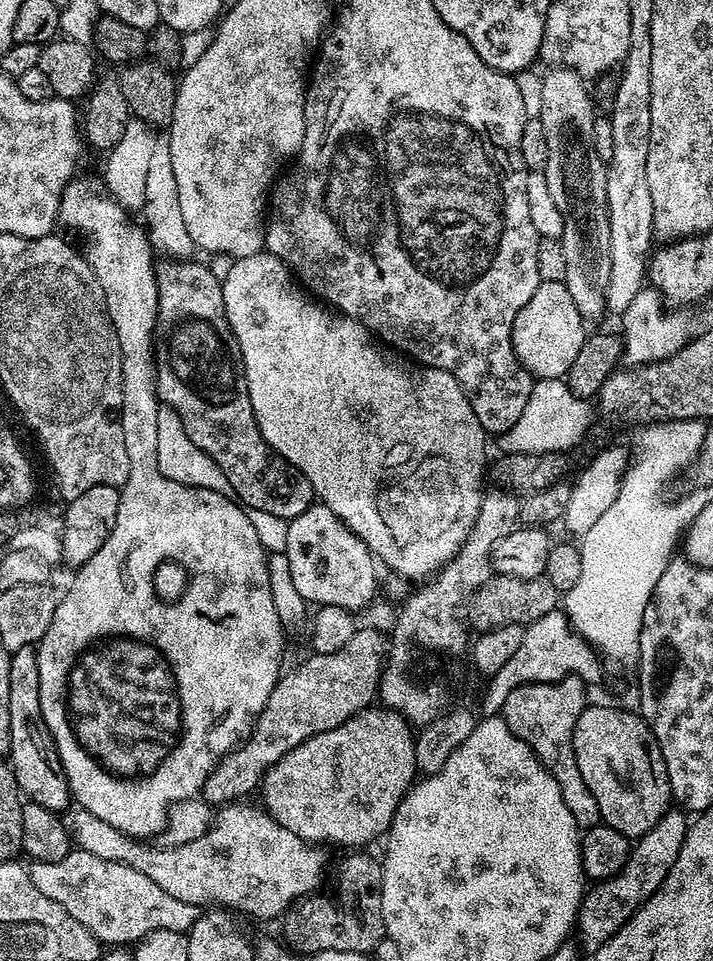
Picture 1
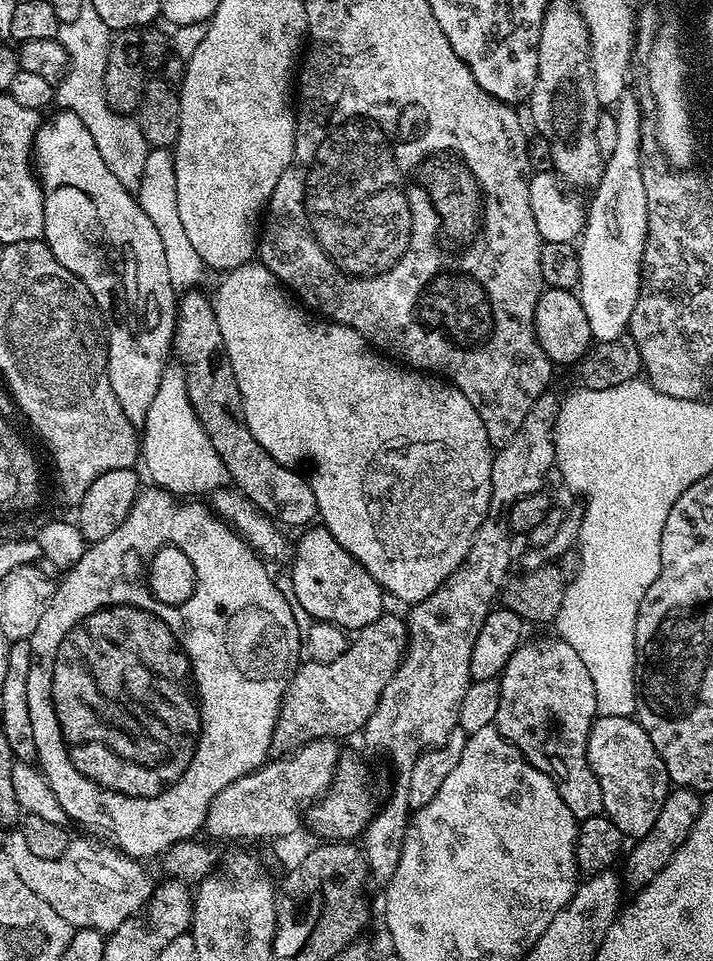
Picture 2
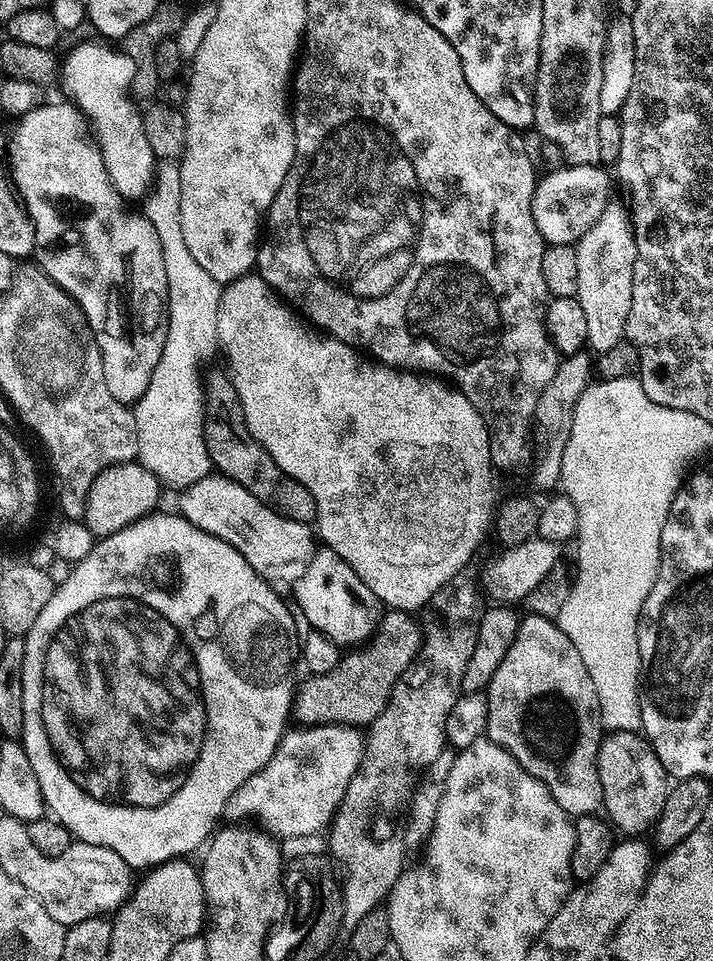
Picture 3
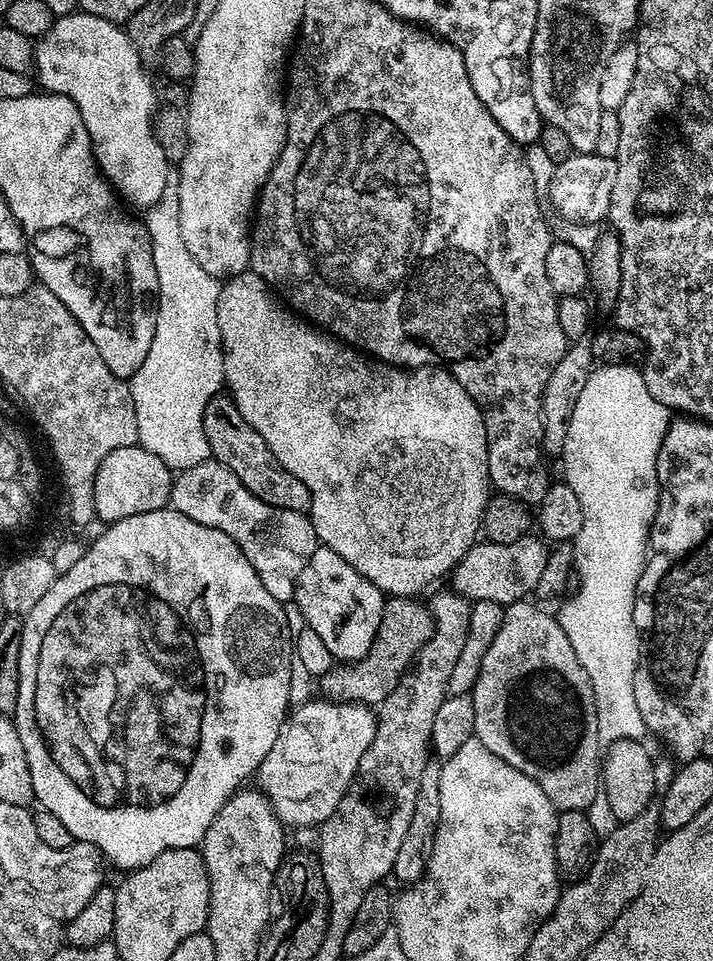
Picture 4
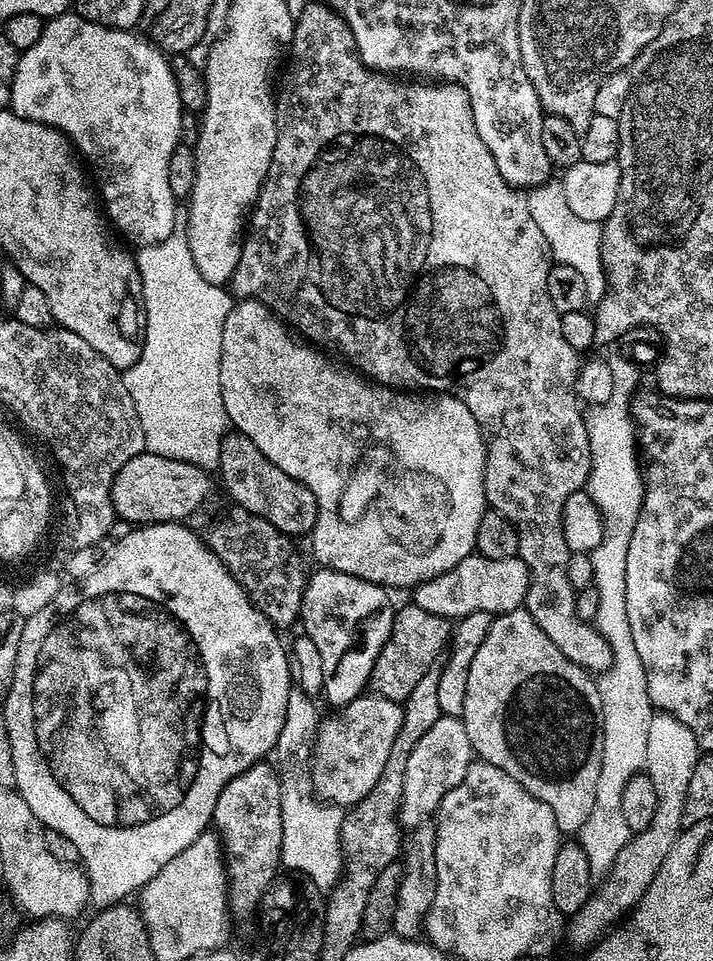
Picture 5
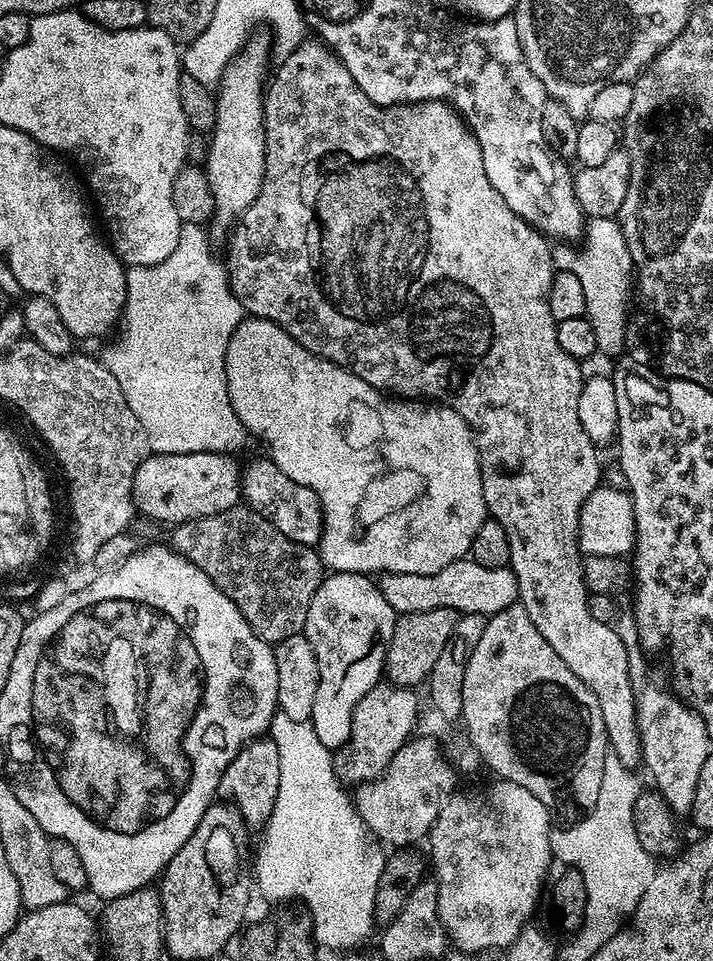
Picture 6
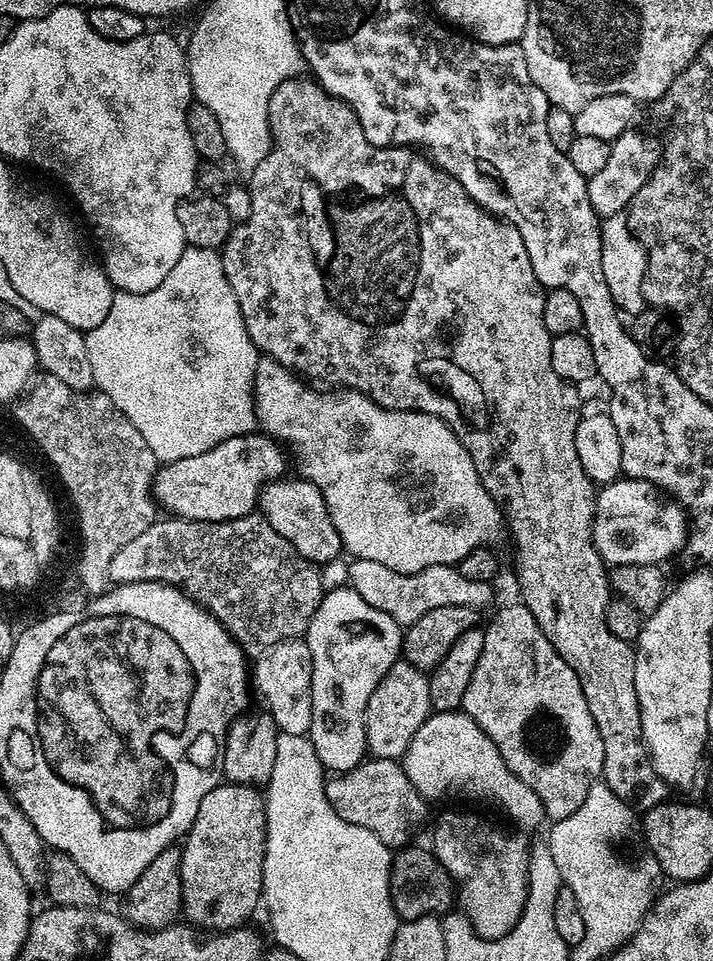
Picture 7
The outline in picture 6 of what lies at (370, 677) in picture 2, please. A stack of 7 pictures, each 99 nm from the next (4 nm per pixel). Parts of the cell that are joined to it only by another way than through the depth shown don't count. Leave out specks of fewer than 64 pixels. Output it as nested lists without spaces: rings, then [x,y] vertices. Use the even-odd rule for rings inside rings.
[[[453,608],[397,615],[394,634],[390,638],[384,659],[384,676],[387,683],[398,688],[419,689],[419,684],[421,687],[434,670],[434,662],[438,662],[442,646],[446,646],[446,638],[450,638],[450,630],[454,630],[457,615]]]

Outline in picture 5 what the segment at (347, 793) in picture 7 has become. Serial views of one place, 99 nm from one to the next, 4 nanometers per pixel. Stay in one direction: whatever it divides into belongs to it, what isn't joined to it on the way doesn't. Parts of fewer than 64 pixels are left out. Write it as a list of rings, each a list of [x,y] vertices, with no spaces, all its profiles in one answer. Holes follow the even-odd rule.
[[[441,715],[424,734],[406,762],[403,776],[403,794],[398,819],[406,830],[427,823],[440,807],[442,798],[458,786],[473,763],[474,755],[461,717]]]

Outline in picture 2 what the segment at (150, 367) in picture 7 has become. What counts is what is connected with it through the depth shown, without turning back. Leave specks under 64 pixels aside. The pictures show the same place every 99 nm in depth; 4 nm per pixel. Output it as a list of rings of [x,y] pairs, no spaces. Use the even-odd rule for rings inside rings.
[[[149,147],[142,169],[138,199],[142,210],[146,210],[150,222],[154,222],[162,238],[162,251],[166,253],[170,282],[177,290],[192,290],[200,286],[206,269],[202,258],[198,258],[198,250],[194,250],[194,245],[190,243],[190,237],[186,235],[178,214],[178,178],[174,178],[174,155],[169,149]],[[170,362],[164,367],[162,382],[158,382],[158,394],[154,394],[154,402],[150,402],[150,410],[146,412],[146,422],[142,426],[140,436],[140,454],[143,471],[157,488],[165,488],[177,498],[202,498],[225,487],[229,483],[226,466],[222,466],[222,458],[218,458],[218,450],[210,446],[210,438],[206,438],[206,430],[202,430],[202,422],[198,422],[198,414],[194,414],[194,406],[190,406],[190,394],[186,394],[186,378],[184,369],[179,363]]]

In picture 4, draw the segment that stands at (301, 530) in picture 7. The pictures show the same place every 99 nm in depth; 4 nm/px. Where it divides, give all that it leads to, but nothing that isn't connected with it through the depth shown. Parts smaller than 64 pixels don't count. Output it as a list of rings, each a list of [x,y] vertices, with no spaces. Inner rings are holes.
[[[218,395],[208,404],[204,415],[204,429],[206,442],[210,442],[211,459],[216,460],[223,467],[228,467],[236,474],[238,481],[242,482],[250,494],[256,495],[273,510],[284,509],[300,513],[309,511],[312,495],[308,493],[306,486],[298,482],[294,474],[285,470],[278,462],[278,458],[274,458],[262,434],[258,434],[258,430],[254,430],[254,426],[250,426],[250,422],[242,418],[231,395]]]

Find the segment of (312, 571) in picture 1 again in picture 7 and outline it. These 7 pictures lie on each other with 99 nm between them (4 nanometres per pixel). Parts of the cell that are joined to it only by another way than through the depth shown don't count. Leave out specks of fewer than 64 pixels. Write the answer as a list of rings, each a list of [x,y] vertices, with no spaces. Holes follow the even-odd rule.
[[[341,586],[325,591],[320,598],[318,610],[314,610],[314,618],[310,618],[310,626],[306,633],[310,658],[312,659],[312,721],[308,736],[314,746],[314,754],[322,762],[322,766],[332,774],[354,770],[365,759],[368,752],[364,715],[370,702],[370,694],[382,682],[386,670],[398,663],[402,656],[402,626],[390,618],[390,614],[382,614],[382,610],[374,610],[362,594],[354,589]]]

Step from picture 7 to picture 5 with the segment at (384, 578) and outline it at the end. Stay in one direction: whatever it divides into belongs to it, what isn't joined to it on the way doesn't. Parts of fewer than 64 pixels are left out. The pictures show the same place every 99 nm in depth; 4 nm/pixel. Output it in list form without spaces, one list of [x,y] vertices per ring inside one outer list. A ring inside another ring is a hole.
[[[473,554],[462,558],[462,562],[446,570],[446,574],[438,574],[416,585],[410,600],[422,610],[430,610],[430,614],[449,618],[459,618],[475,612],[499,614],[523,605],[529,583],[528,568],[522,563],[519,555],[491,560]]]

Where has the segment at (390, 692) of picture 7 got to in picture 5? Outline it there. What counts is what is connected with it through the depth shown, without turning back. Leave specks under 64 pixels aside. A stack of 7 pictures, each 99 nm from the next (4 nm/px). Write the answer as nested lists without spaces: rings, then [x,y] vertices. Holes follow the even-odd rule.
[[[362,694],[339,709],[316,729],[310,748],[312,776],[310,783],[319,799],[337,806],[353,806],[366,798],[383,775],[399,728],[403,707],[395,700],[375,694]]]

